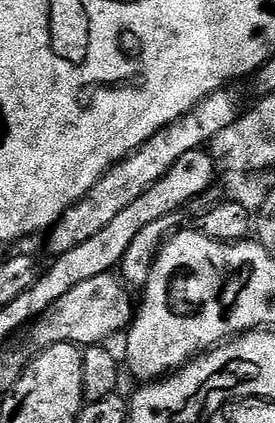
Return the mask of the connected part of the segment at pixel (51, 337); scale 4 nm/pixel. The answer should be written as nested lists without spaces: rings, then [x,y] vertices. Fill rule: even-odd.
[[[116,273],[90,277],[82,285],[74,285],[70,293],[40,316],[35,324],[37,348],[53,347],[56,343],[74,343],[81,348],[103,344],[111,335],[127,332],[134,318],[134,303],[129,288]]]

